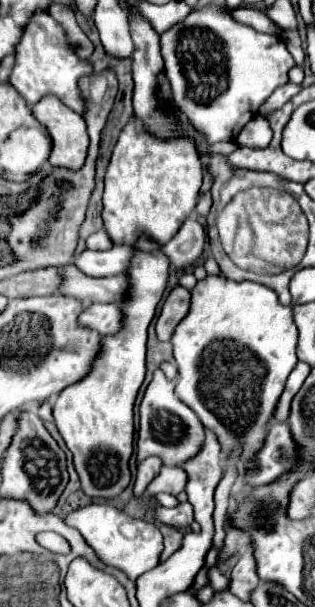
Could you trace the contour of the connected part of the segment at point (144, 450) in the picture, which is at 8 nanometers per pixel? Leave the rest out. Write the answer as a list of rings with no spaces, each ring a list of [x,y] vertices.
[[[161,369],[155,371],[153,381],[149,383],[143,403],[141,403],[141,427],[137,439],[137,461],[143,461],[151,455],[159,457],[163,465],[181,465],[183,461],[195,457],[201,451],[205,441],[205,427],[197,415],[177,399],[175,381],[169,381]]]

